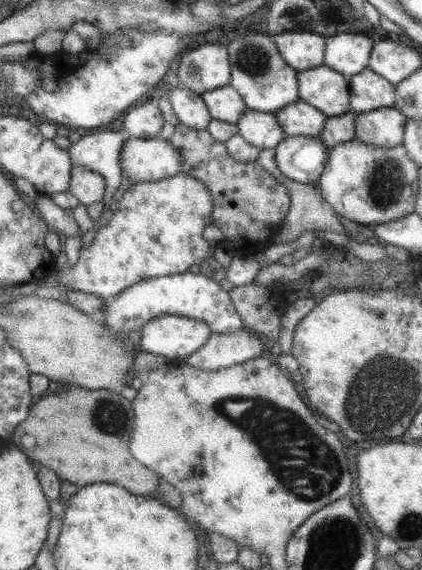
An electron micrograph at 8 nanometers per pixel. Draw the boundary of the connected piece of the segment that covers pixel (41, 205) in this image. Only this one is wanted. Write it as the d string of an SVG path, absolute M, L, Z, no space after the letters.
M40 192L34 199L34 202L39 215L41 215L40 218L46 223L49 230L57 234L62 233L66 237L81 236L81 233L77 233L78 227L73 218L65 213L65 209L55 205L50 196Z

